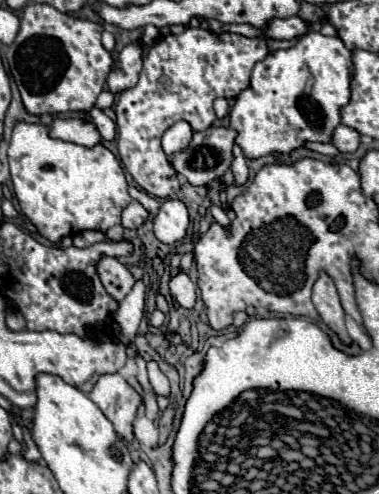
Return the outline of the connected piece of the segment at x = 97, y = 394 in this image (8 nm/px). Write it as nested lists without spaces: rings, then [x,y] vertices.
[[[118,373],[102,375],[98,385],[88,393],[88,397],[100,407],[106,419],[114,425],[114,431],[128,443],[134,441],[134,421],[138,407],[144,405],[144,397],[128,385]]]

